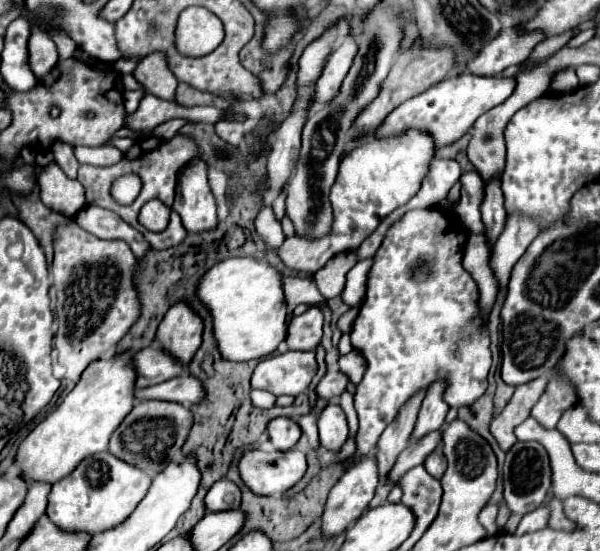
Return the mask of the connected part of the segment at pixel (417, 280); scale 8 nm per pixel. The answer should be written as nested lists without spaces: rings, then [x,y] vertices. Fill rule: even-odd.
[[[415,209],[393,223],[375,253],[367,297],[351,331],[353,349],[367,361],[367,371],[355,393],[359,431],[353,457],[367,457],[375,449],[383,429],[417,389],[443,377],[447,381],[445,401],[455,409],[473,405],[487,389],[489,335],[479,321],[477,283],[461,265],[467,239],[463,231],[451,213]]]

